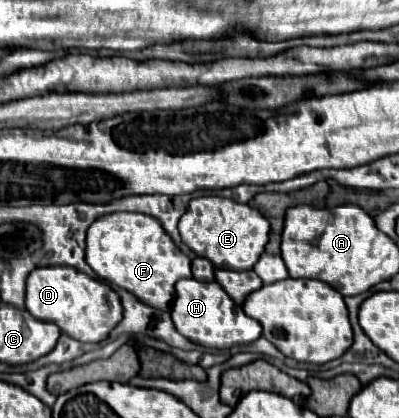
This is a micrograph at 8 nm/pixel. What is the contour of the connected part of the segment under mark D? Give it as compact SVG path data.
M39 267L27 277L25 309L35 319L55 323L63 333L81 343L101 343L109 337L111 329L123 319L119 295L103 281L93 279L71 267Z

